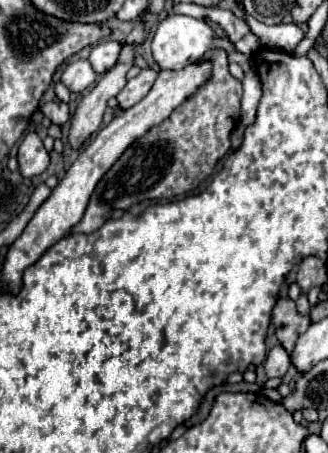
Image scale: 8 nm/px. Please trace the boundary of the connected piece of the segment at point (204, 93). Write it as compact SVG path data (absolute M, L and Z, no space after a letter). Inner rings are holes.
M212 49L204 59L214 61L212 79L200 87L196 95L174 109L164 123L152 127L142 139L124 151L96 185L84 217L70 233L94 233L112 217L112 211L130 209L146 199L174 199L190 193L216 171L218 161L230 151L230 133L240 119L242 81L230 75L224 49Z

